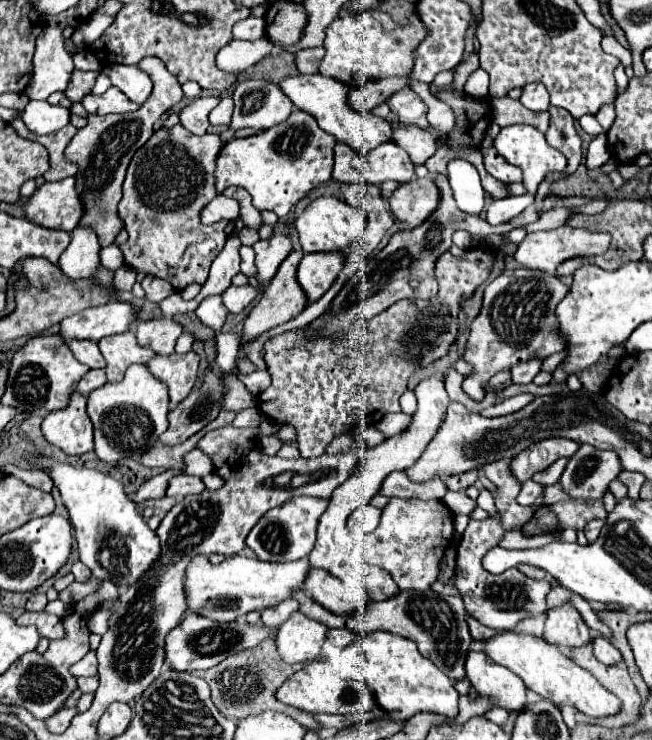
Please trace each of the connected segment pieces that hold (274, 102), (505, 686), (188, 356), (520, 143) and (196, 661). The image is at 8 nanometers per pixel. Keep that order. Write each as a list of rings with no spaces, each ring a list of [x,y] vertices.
[[[241,81],[233,91],[233,101],[235,109],[231,129],[253,127],[265,131],[283,123],[293,111],[289,97],[269,81]]]
[[[469,651],[465,661],[467,679],[483,697],[491,697],[497,707],[519,711],[525,707],[525,685],[507,667],[497,665],[481,651]]]
[[[189,351],[185,355],[169,355],[169,357],[161,357],[155,355],[149,363],[147,369],[151,371],[151,375],[159,381],[163,381],[169,389],[169,399],[173,405],[177,405],[179,401],[183,401],[189,393],[191,387],[197,379],[197,369],[199,369],[199,355]]]
[[[509,125],[509,127],[501,127],[499,135],[495,137],[495,149],[511,163],[523,169],[523,185],[527,189],[527,193],[535,195],[537,193],[537,185],[543,181],[547,171],[563,171],[567,167],[567,159],[563,153],[559,153],[557,149],[553,149],[543,133],[539,133],[535,127],[531,125]]]
[[[187,615],[175,629],[171,629],[171,633],[167,633],[167,641],[165,641],[167,661],[165,663],[169,663],[175,671],[209,669],[233,653],[259,645],[267,637],[275,637],[275,631],[271,633],[265,627],[247,625],[245,621],[219,623],[201,615]]]

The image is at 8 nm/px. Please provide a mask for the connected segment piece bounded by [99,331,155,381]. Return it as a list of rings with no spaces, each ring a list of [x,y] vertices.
[[[127,331],[123,335],[103,337],[99,341],[99,351],[105,359],[105,373],[107,381],[121,381],[123,373],[133,363],[147,363],[155,353],[147,347],[139,347],[135,333]]]

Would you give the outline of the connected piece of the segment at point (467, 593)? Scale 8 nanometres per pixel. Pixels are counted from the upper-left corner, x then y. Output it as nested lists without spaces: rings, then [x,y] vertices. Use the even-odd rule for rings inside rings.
[[[499,513],[483,519],[483,521],[469,521],[459,547],[457,547],[457,589],[465,601],[465,609],[477,617],[483,625],[493,629],[507,629],[513,631],[517,625],[527,617],[537,617],[547,613],[547,593],[551,585],[545,579],[531,579],[521,571],[507,569],[501,575],[487,573],[483,569],[483,557],[491,547],[497,547],[503,539],[505,529],[501,525]]]

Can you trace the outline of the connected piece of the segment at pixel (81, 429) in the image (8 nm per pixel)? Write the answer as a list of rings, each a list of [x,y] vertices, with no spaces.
[[[75,391],[67,409],[51,411],[41,423],[43,437],[67,455],[81,455],[93,449],[93,425],[85,413],[85,403],[87,397]]]

